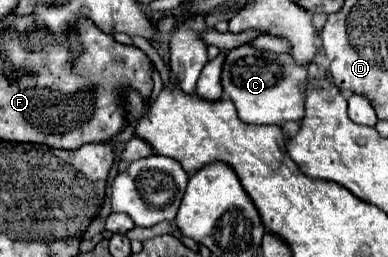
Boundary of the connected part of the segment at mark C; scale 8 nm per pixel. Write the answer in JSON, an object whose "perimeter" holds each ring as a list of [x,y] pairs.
{"perimeter":[[[239,46],[225,54],[221,84],[227,98],[237,108],[237,116],[247,124],[283,124],[303,118],[303,96],[307,68],[297,66],[289,54],[261,52],[251,46]]]}

